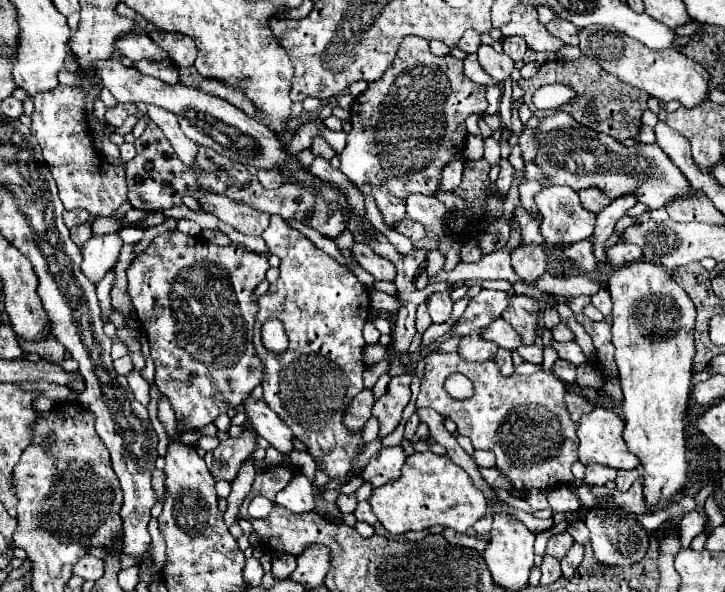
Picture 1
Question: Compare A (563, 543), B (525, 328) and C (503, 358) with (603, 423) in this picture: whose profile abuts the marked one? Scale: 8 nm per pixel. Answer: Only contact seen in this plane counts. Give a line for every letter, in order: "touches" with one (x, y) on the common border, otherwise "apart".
A: apart
B: apart
C: apart

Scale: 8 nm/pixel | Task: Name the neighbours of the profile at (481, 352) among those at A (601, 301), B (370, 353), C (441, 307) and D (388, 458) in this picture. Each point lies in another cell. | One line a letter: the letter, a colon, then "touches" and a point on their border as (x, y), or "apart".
A: apart
B: apart
C: apart
D: apart

